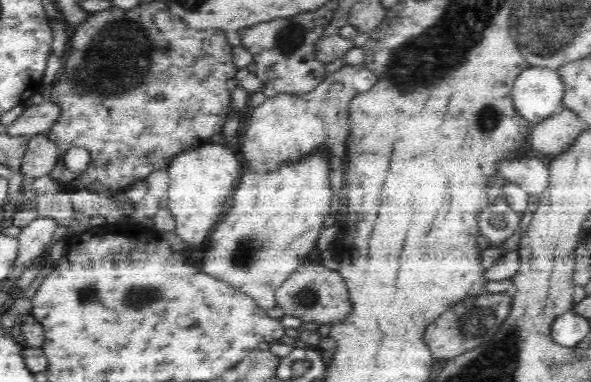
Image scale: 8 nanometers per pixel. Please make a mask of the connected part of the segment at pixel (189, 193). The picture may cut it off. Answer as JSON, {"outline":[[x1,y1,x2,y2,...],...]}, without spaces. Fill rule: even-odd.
{"outline":[[204,144,203,147,195,148,194,151,184,151,170,162,168,172,168,196,167,207,175,219,175,233,182,239,184,244,199,246,206,241,206,237,212,233,214,223,220,219,228,206,229,195,232,193,238,175,241,174,243,162,222,145]]}

